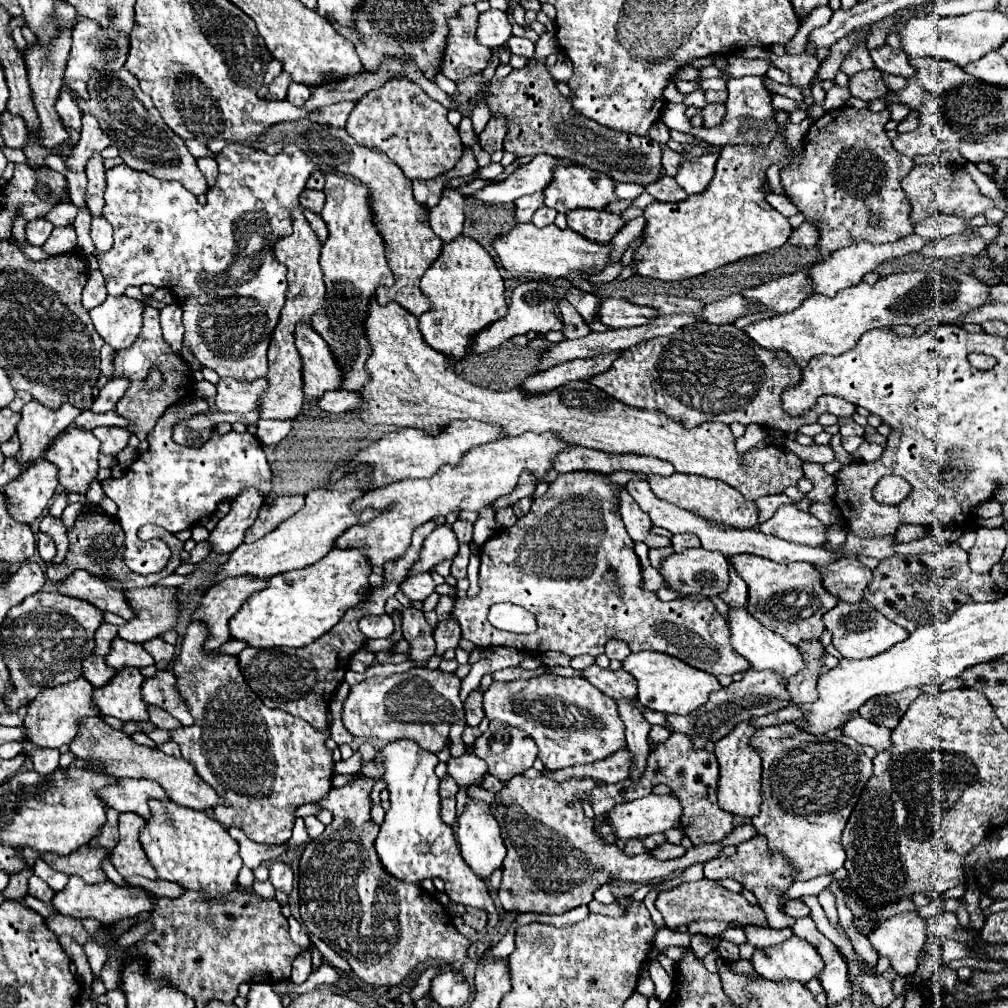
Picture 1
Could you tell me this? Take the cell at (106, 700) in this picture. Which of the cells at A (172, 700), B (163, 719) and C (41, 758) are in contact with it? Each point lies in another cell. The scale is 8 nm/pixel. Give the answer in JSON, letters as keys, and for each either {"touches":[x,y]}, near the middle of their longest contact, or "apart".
{"A":{"touches":[141,694]},"B":{"touches":[149,713]},"C":"apart"}

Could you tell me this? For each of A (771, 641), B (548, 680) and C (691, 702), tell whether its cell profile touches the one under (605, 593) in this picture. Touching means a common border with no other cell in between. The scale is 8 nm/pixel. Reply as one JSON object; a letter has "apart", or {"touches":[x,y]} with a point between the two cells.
{"A":{"touches":[734,647]},"B":"apart","C":{"touches":[678,659]}}

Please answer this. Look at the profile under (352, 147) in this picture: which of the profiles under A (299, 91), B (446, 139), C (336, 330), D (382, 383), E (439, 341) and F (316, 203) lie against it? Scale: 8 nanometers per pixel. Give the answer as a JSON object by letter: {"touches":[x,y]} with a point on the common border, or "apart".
{"A":"apart","B":{"touches":[380,151]},"C":{"touches":[374,223]},"D":{"touches":[398,303]},"E":{"touches":[420,280]},"F":"apart"}

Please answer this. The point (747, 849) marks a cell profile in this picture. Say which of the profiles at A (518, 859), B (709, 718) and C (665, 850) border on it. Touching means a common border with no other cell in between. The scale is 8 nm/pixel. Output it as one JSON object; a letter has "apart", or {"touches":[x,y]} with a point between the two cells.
{"A":{"touches":[746,840]},"B":"apart","C":"apart"}

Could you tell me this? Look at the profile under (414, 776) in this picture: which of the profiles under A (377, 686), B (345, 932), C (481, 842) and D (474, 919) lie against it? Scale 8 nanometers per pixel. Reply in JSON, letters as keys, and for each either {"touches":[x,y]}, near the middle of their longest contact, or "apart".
{"A":{"touches":[410,739]},"B":{"touches":[383,865]},"C":{"touches":[464,859]},"D":{"touches":[480,909]}}

